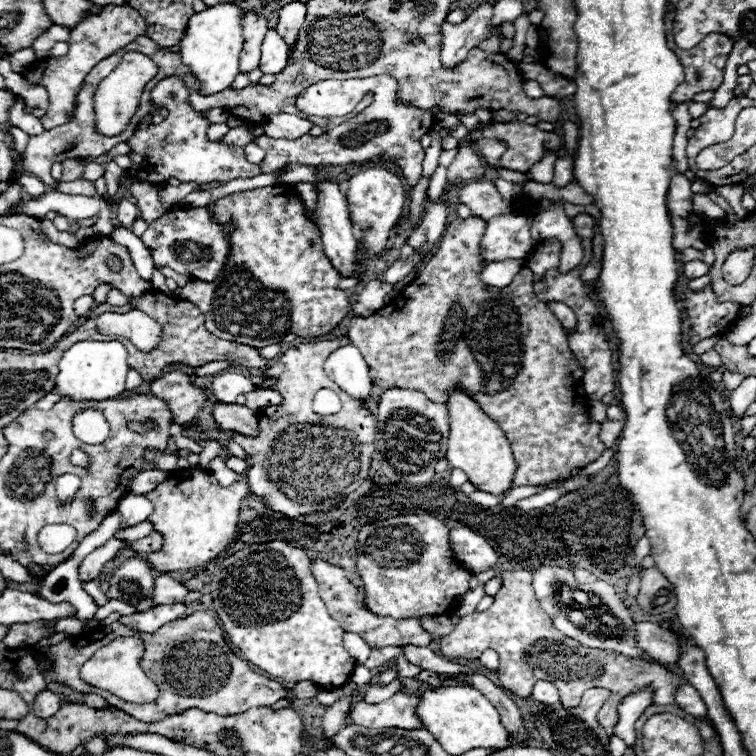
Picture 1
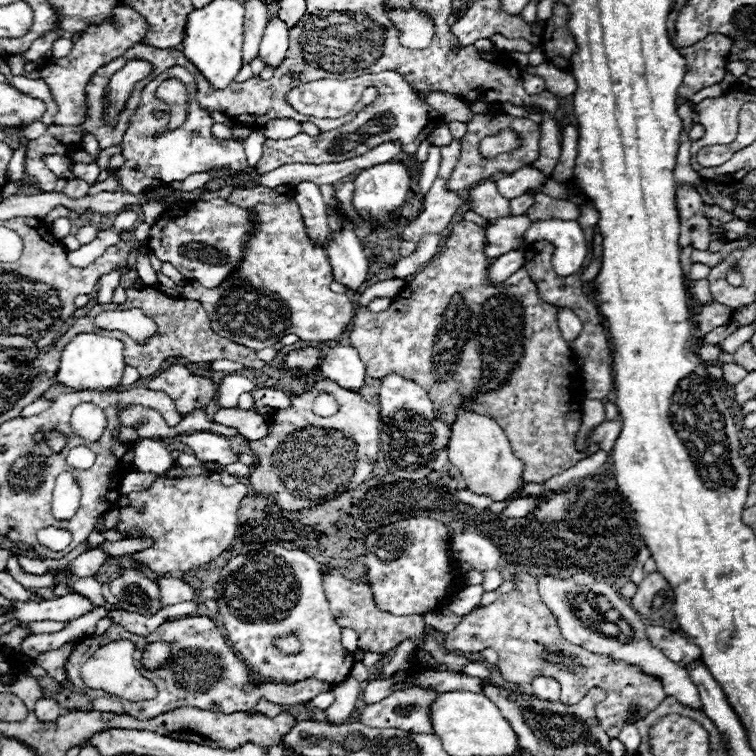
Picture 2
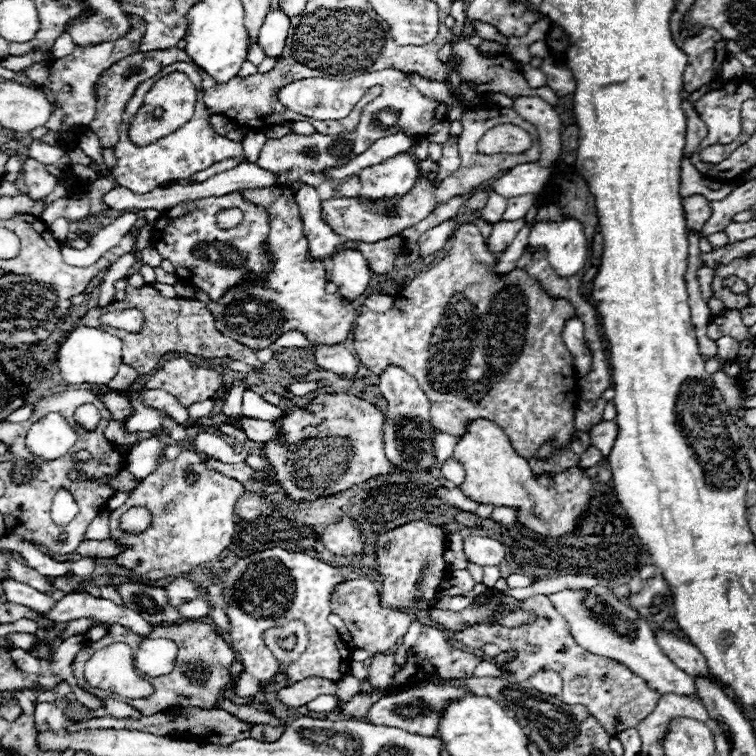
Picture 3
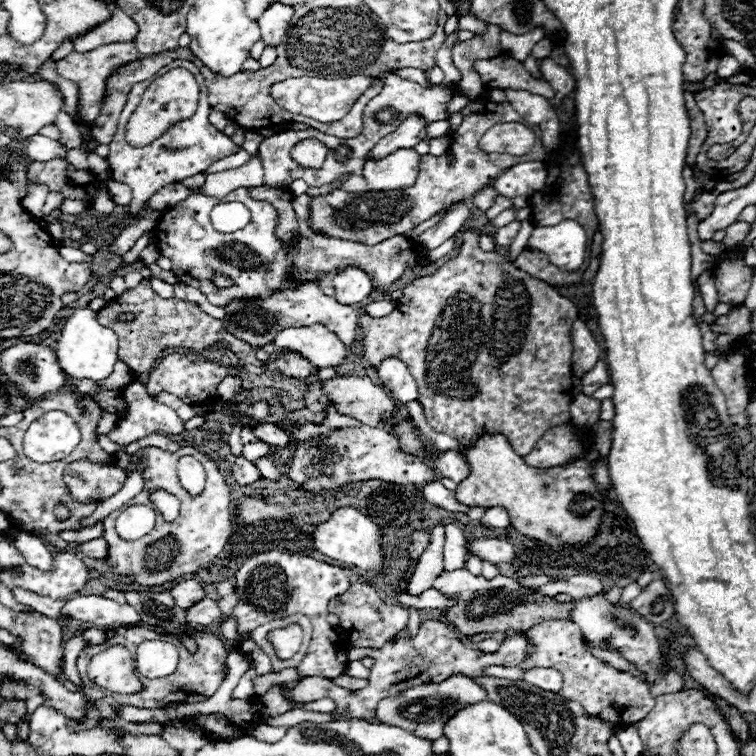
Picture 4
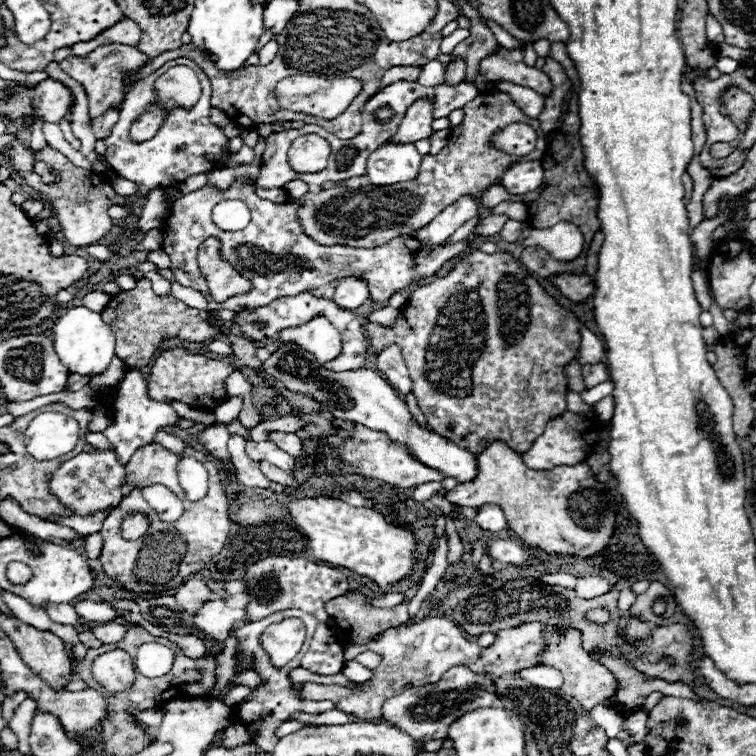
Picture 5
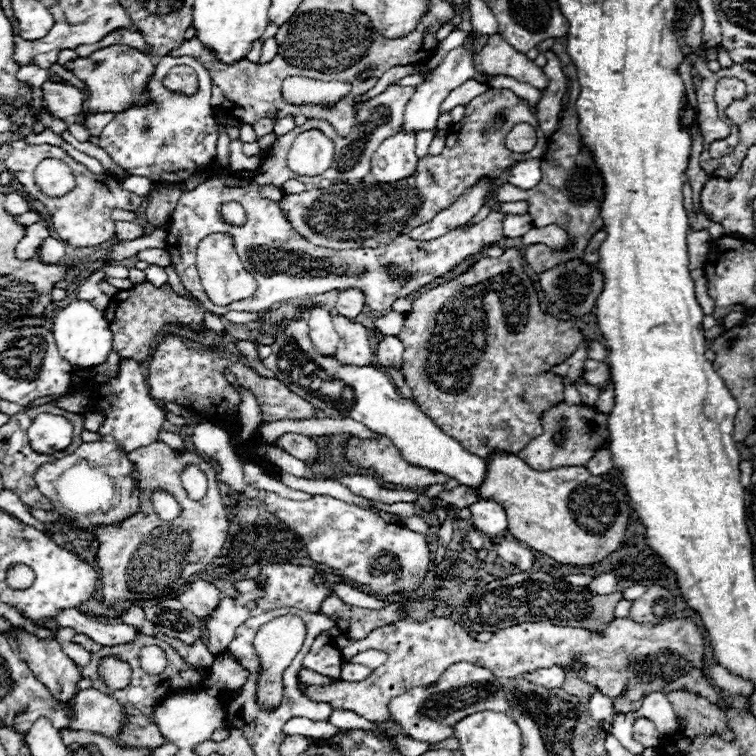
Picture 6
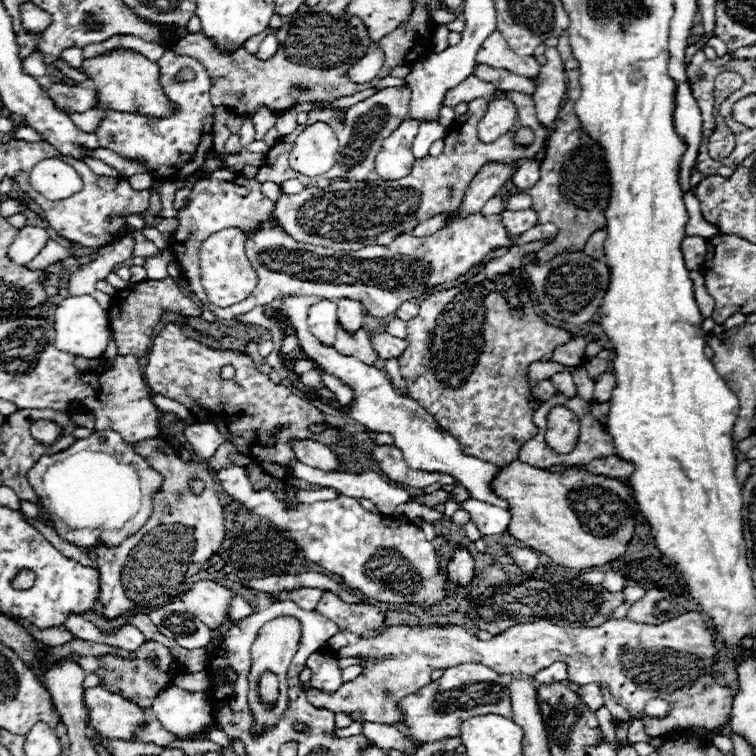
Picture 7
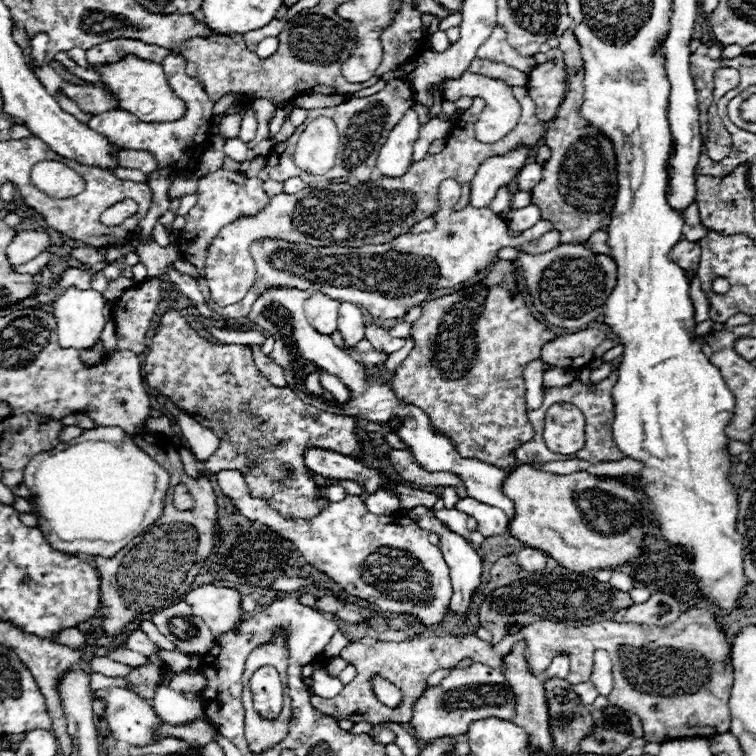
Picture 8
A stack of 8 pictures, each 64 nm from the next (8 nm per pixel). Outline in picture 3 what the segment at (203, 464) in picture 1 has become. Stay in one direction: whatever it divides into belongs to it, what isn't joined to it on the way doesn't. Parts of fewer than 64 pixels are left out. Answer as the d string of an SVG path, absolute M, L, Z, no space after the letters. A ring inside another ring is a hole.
M136 394L128 396L128 400L134 406L134 414L124 424L126 432L152 432L152 430L164 428L174 440L186 438L184 426L178 424L176 420L172 420L164 410L156 410L152 406L146 406L142 400L138 400ZM202 432L202 434L198 434L192 441L193 446L196 447L196 452L208 454L208 456L224 462L224 464L242 462L248 457L246 454L236 454L230 444L226 444L220 436L216 436L212 432L210 434Z

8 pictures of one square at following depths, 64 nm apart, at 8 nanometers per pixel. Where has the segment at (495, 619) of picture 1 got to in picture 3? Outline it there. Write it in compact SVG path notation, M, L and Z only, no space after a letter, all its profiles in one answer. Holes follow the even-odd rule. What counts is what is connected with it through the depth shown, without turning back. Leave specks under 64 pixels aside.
M506 596L506 606L522 606L526 610L534 610L538 618L528 626L520 628L488 626L488 624L470 626L464 632L456 632L456 640L470 648L484 646L488 642L496 644L500 650L514 648L518 652L518 658L512 660L510 664L504 664L504 668L510 670L516 680L528 680L538 670L558 672L564 680L564 688L560 692L562 700L566 700L566 704L584 704L588 712L612 736L626 728L634 728L656 708L660 694L656 690L650 690L646 680L630 672L624 664L586 652L580 644L576 644L576 640L570 634L568 622L554 610L552 602L546 596L532 596L524 602Z

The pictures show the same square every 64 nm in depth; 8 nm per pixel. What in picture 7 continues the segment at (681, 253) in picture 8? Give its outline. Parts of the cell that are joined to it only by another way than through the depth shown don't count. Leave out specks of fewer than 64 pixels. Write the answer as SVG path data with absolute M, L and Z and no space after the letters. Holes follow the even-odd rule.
M686 236L682 240L682 256L688 270L700 270L704 254L706 254L706 240L700 236Z

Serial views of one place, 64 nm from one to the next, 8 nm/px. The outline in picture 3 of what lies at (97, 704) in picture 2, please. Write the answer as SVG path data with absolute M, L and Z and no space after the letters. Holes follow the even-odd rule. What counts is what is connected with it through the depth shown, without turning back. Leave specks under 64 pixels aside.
M106 700L104 710L108 712L108 716L114 716L114 718L142 718L142 712L130 708L130 704L118 702L118 700Z

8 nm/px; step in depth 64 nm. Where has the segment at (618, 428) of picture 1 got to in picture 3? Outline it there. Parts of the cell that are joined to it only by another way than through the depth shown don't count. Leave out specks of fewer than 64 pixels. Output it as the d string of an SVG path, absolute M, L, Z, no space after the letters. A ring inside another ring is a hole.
M598 422L588 434L590 434L590 444L596 446L602 456L608 456L608 452L612 450L614 446L614 440L616 440L616 432L618 432L618 426L614 422Z

